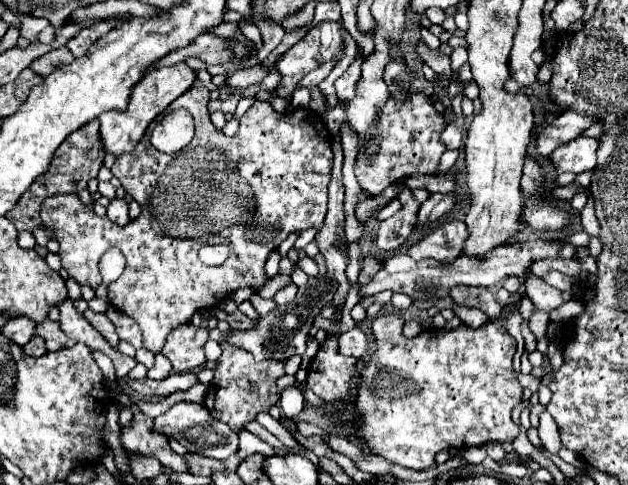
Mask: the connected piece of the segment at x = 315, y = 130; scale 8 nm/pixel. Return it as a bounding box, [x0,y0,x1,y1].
[40,80,332,352]

